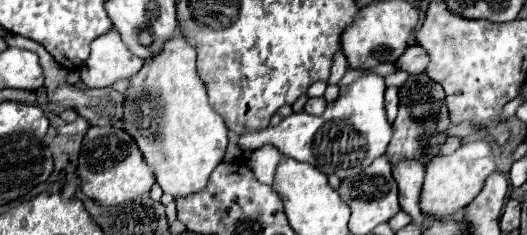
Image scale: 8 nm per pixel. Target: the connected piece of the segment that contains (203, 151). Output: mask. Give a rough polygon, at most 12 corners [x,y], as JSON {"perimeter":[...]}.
{"perimeter":[[179,30],[125,92],[125,130],[173,198],[227,150]]}

